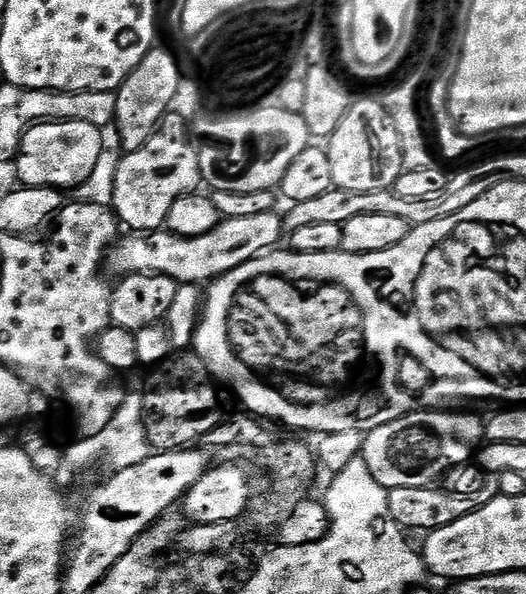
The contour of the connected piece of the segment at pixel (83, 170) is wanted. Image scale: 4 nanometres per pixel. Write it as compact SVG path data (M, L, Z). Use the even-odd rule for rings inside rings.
M79 119L43 121L28 128L18 149L18 183L28 187L70 187L76 189L96 169L102 143L103 128Z

